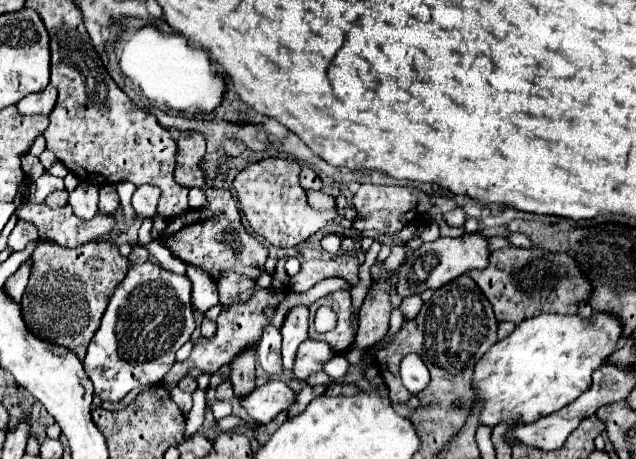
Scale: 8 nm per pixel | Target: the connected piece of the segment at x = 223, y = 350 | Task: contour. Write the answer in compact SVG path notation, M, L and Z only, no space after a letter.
M223 272L223 276L215 282L217 284L217 290L219 290L219 296L221 296L221 302L227 304L227 308L219 314L217 318L217 330L215 330L215 336L213 338L199 338L189 354L187 360L183 362L175 362L171 372L163 378L163 384L169 384L169 386L177 386L177 382L187 376L187 370L191 368L199 368L201 372L205 374L213 374L217 372L221 366L229 364L239 352L245 350L245 346L249 344L257 344L261 340L261 332L263 332L263 326L267 324L275 324L277 328L281 328L289 308L297 306L297 304L303 304L303 306L311 306L315 300L319 300L321 296L327 296L335 290L351 290L351 284L347 284L345 280L341 278L325 278L321 280L319 284L315 284L311 290L303 292L303 294L297 294L297 292L271 292L269 288L265 290L259 290L253 294L253 298L245 304L237 304L237 294L241 290L247 290L247 276L239 276L237 272Z

